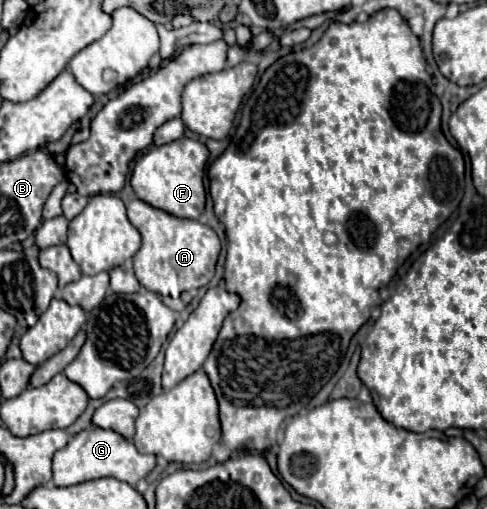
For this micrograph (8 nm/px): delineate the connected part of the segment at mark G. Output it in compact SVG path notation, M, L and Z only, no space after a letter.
M93 426L93 428L85 428L79 434L75 434L65 448L55 452L53 484L55 486L73 486L73 484L81 484L87 480L111 476L111 478L117 478L121 482L135 486L141 478L145 478L153 470L155 460L157 458L153 454L137 452L133 442L123 440L123 436L119 436L117 432Z

